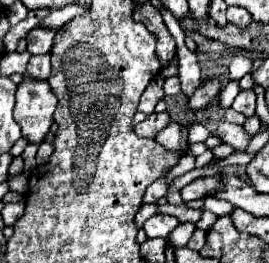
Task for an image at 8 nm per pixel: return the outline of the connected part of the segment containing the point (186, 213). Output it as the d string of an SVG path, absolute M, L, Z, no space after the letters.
M171 203L159 205L159 207L157 207L157 213L173 215L173 217L177 217L181 223L185 223L185 221L197 223L199 217L201 217L201 211L197 211L197 209L191 209L191 207L187 207L187 205L171 205Z

